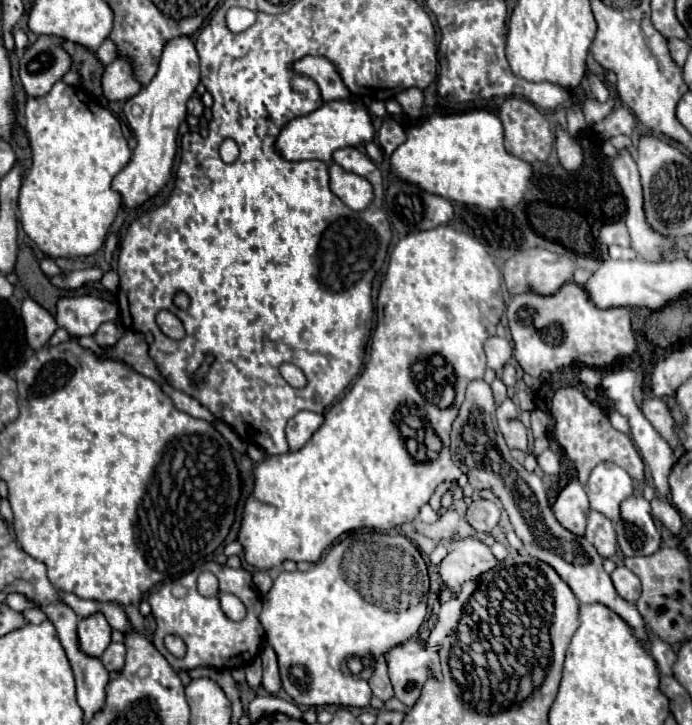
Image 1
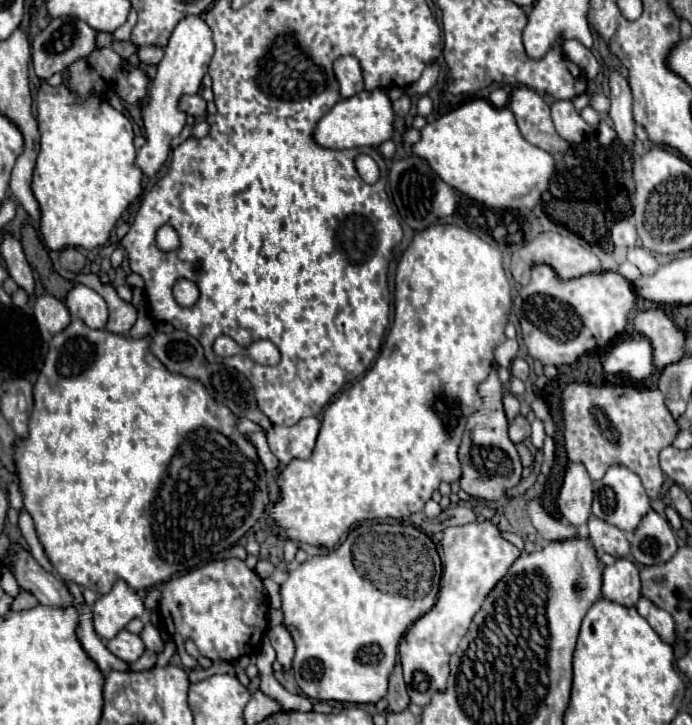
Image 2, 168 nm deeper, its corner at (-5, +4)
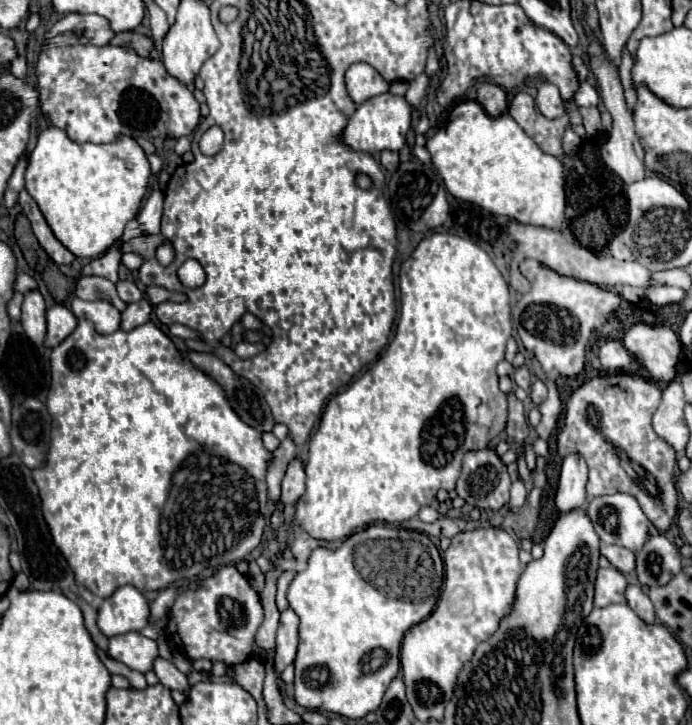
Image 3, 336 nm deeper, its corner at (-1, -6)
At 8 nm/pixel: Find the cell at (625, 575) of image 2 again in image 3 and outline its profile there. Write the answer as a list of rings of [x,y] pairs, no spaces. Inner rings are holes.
[[[600,568],[598,578],[596,578],[596,596],[594,596],[594,606],[610,606],[618,602],[626,602],[626,576],[620,570],[610,568]]]

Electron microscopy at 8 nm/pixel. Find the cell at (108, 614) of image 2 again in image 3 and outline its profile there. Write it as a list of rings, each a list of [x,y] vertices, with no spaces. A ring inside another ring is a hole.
[[[120,586],[98,608],[96,624],[106,638],[142,630],[148,624],[148,602],[134,586]]]

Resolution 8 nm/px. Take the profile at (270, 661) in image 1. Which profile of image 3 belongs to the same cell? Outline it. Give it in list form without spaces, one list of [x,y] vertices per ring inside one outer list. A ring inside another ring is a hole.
[[[288,608],[280,614],[280,624],[276,632],[276,676],[280,682],[280,672],[294,662],[298,648],[298,616]]]

